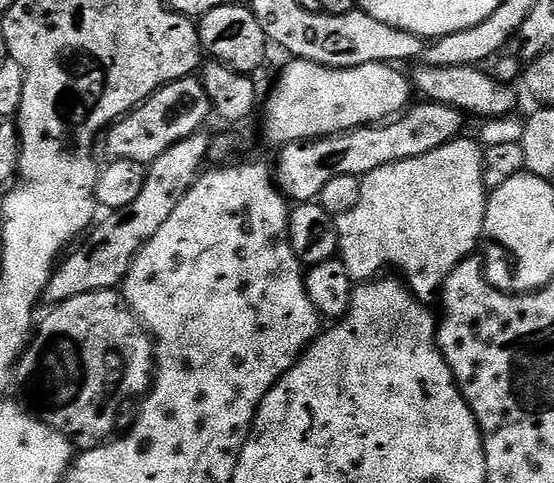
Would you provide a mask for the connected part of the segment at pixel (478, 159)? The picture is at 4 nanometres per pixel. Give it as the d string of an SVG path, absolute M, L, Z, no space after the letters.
M457 138L451 140L448 144L438 146L438 150L430 150L421 156L415 156L409 160L399 160L398 162L390 162L386 166L378 166L378 170L370 170L362 178L362 194L358 198L358 203L354 206L354 210L350 210L346 214L336 217L336 229L338 230L338 246L340 247L338 259L344 263L346 270L350 274L353 282L367 282L377 279L381 275L383 268L397 268L399 275L405 284L411 290L412 295L421 302L427 300L435 301L440 295L440 289L443 288L446 278L450 278L450 274L456 267L469 259L473 255L472 252L477 251L478 245L481 243L484 234L484 215L486 214L486 206L488 205L489 193L484 185L484 155L485 149L482 147L481 141L464 140L465 138Z

